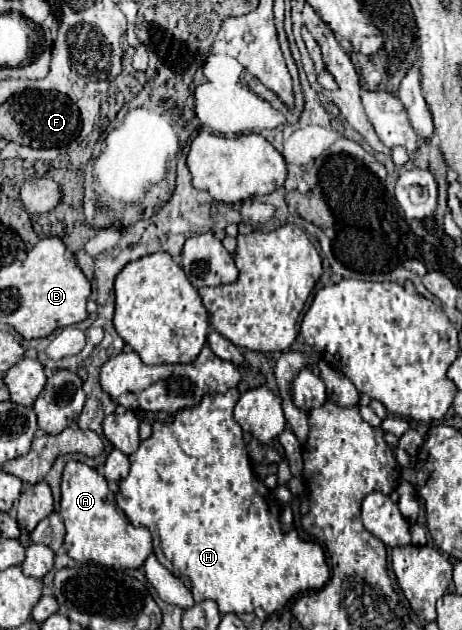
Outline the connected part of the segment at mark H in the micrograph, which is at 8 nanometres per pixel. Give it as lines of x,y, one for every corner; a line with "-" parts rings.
236,388
226,394
204,394
198,406
180,410
170,424
156,420
152,436
130,454
130,472
118,484
116,502
134,526
150,530
158,562
188,584
196,602
214,600
222,614
244,614
258,606
266,612
276,612
296,594
320,588
328,580
328,564
324,550
316,542
300,540
296,530
290,534
280,530
270,494
264,492
262,496
258,490
262,482
252,470
242,428
232,418
238,398

